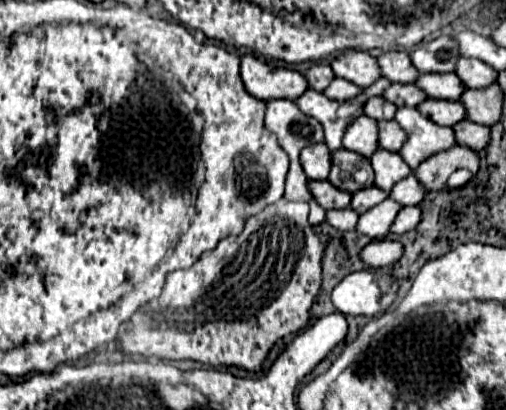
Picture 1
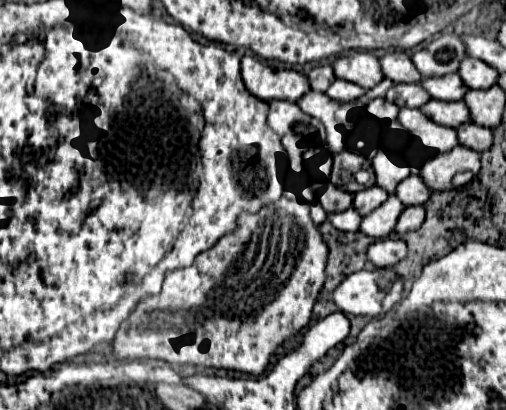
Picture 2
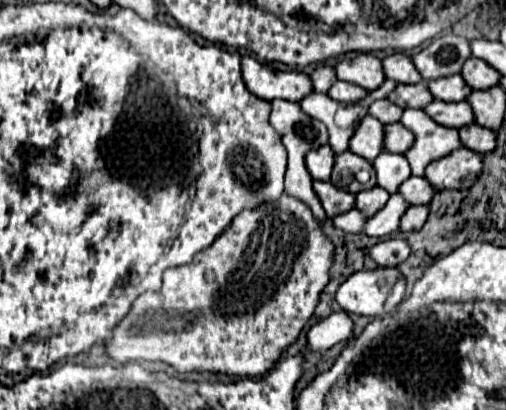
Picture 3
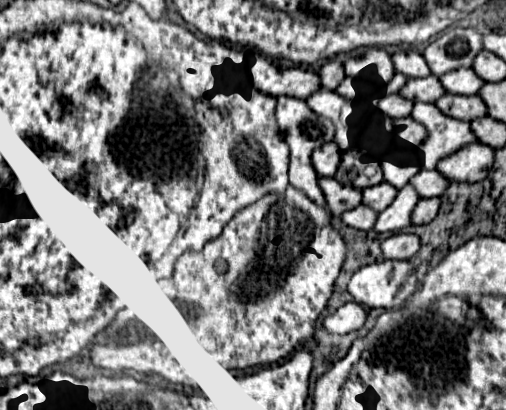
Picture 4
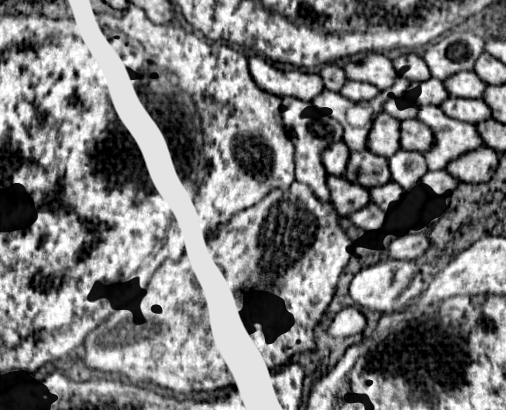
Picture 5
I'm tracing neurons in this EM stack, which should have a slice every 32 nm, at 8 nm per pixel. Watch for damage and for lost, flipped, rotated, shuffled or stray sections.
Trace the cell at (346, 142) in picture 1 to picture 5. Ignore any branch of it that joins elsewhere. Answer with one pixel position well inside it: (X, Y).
(385, 141)

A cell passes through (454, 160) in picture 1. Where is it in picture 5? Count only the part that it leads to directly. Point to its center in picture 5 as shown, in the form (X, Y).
(478, 168)

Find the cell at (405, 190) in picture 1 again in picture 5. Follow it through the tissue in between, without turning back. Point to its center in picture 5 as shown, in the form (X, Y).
(440, 184)

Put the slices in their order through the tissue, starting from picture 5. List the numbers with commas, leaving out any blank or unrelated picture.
5, 4, 3, 2, 1

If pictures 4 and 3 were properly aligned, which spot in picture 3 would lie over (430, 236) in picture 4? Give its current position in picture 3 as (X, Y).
(422, 243)

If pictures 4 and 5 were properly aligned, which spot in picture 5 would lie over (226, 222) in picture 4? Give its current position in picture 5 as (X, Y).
(225, 226)

